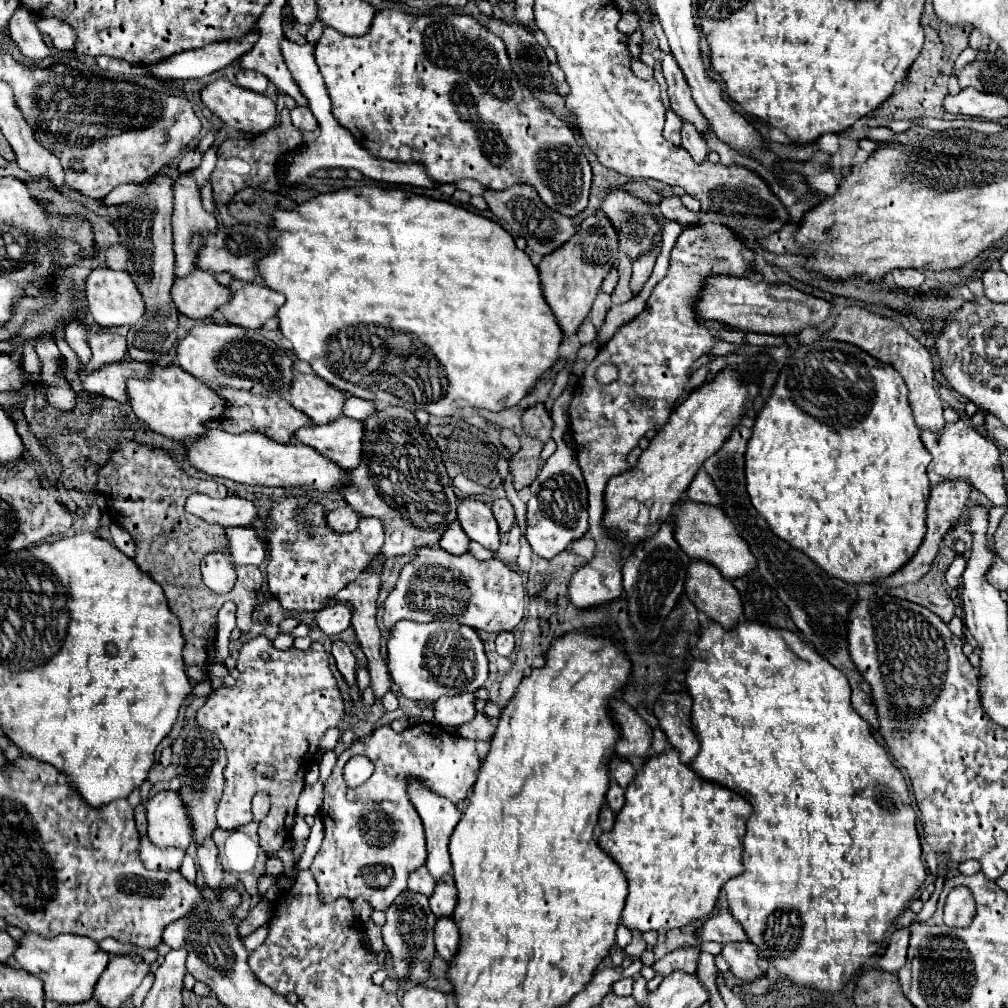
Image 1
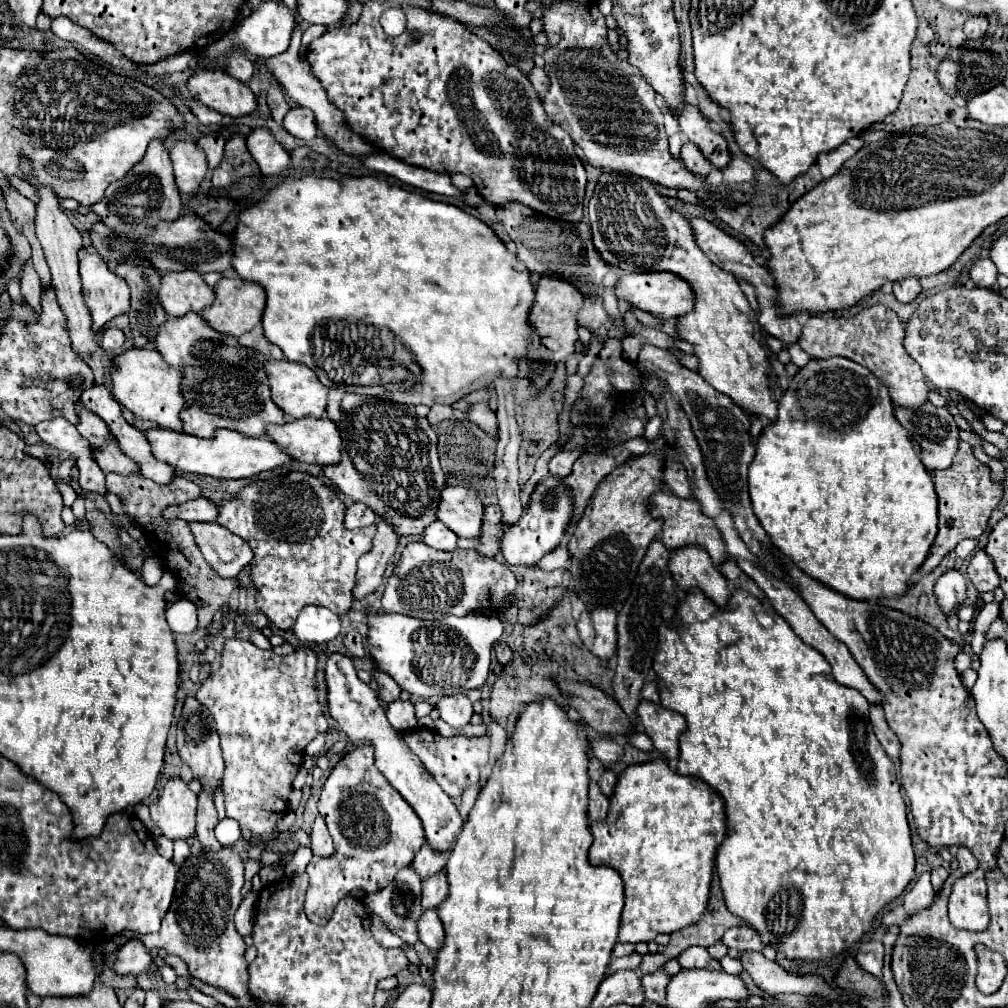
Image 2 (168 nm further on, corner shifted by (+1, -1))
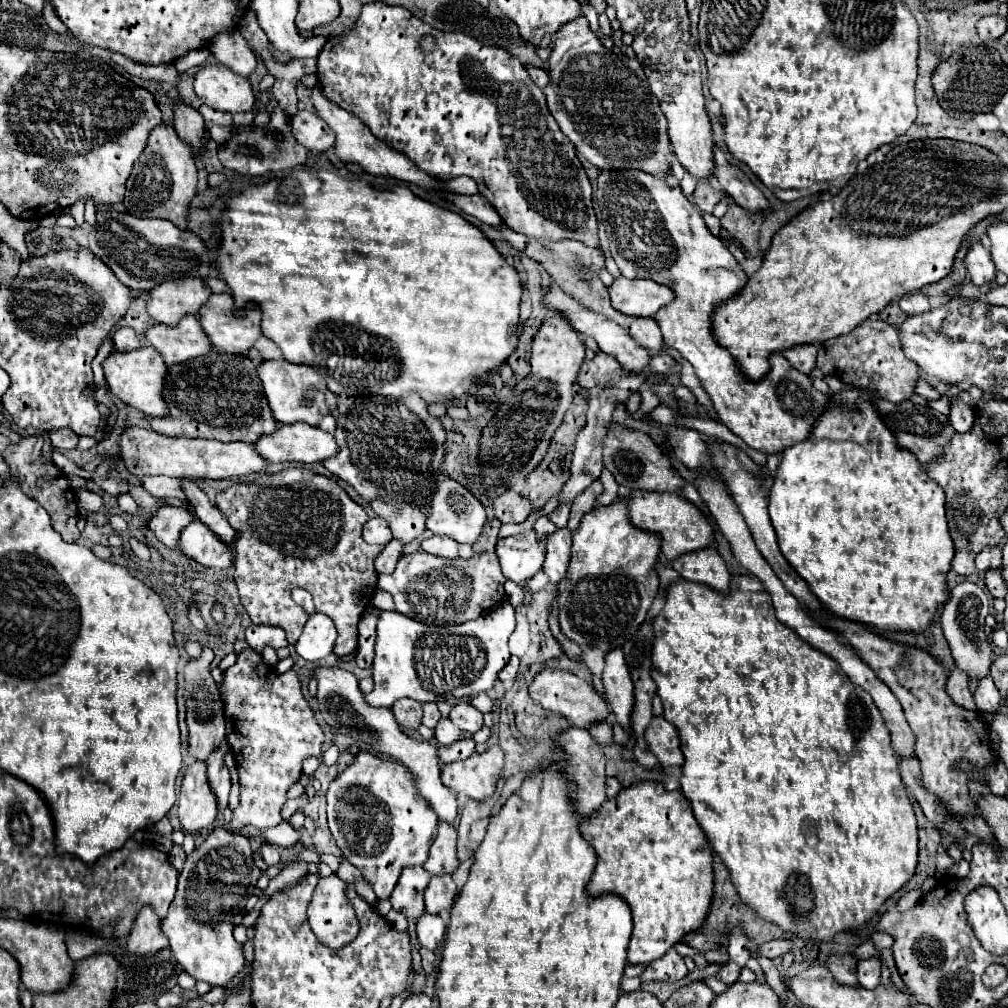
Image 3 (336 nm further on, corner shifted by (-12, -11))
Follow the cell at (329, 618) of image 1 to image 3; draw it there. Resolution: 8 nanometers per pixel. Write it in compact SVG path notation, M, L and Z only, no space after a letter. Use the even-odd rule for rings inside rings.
M311 613L299 641L295 643L295 649L305 661L321 661L333 653L335 641L337 629L331 617L323 613Z

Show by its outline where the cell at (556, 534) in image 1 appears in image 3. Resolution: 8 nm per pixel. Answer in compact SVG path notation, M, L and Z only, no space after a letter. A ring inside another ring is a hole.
M537 531L523 535L511 535L497 543L497 557L503 569L503 575L515 583L531 579L541 571L547 555L549 535L537 539Z

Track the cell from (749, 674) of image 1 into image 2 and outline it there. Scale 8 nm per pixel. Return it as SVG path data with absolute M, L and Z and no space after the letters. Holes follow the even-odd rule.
M690 589L686 593L686 597L676 605L676 615L670 623L664 623L660 625L660 641L658 641L658 647L656 647L656 657L654 657L654 671L656 671L656 679L658 679L658 693L660 693L660 705L666 707L666 709L672 709L672 711L678 711L684 719L686 719L686 731L678 737L680 741L680 757L678 757L678 767L676 771L680 775L690 775L690 777L700 777L702 781L706 781L712 789L716 789L716 793L722 795L722 801L724 801L724 813L726 813L726 839L724 843L720 845L720 849L716 851L716 871L718 871L718 877L720 877L720 887L722 887L722 893L724 893L724 903L728 905L728 911L738 915L740 919L744 919L750 927L754 927L762 941L770 947L776 947L778 951L782 951L788 959L826 959L826 957L836 957L840 955L842 951L850 949L852 945L856 945L858 939L862 939L868 931L870 931L870 925L876 917L876 913L886 907L894 897L898 897L906 887L908 883L912 881L914 877L914 849L912 849L912 841L910 841L910 829L908 829L908 819L906 819L906 805L904 805L904 799L902 799L902 793L900 793L900 783L898 783L898 777L896 777L896 767L892 763L892 759L886 755L886 751L882 749L882 745L878 743L878 739L874 737L874 731L872 731L872 723L868 719L868 701L856 691L856 689L850 689L850 687L844 687L840 683L836 683L836 679L832 677L832 671L830 671L830 665L828 661L824 659L822 653L818 653L816 649L808 647L800 637L794 635L794 631L786 625L786 621L770 609L770 615L774 619L774 625L772 627L762 627L756 619L756 613L760 611L766 611L766 605L762 601L758 601L756 597L752 597L750 593L746 591L734 591L726 603L726 607L718 607L716 603L712 603L700 589Z

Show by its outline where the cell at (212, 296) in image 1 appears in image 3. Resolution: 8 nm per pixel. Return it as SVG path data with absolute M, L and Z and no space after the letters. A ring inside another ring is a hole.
M173 279L151 289L147 313L153 321L175 327L185 315L199 315L211 297L211 289L203 279Z

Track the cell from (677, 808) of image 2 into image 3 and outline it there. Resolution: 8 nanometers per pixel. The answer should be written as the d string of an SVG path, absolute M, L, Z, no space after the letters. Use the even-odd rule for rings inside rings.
M637 781L615 799L605 801L599 815L581 821L581 833L597 851L597 867L587 885L589 895L617 893L631 907L633 935L627 951L629 963L647 965L663 957L687 933L703 925L713 901L713 851L693 815L691 801L681 791L667 791L657 781Z

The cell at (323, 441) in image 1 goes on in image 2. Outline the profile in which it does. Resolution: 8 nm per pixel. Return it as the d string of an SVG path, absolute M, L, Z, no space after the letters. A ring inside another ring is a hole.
M300 417L296 421L284 425L268 425L268 437L284 449L292 459L302 463L316 463L316 465L334 465L340 461L340 433L338 427L330 419L316 419L316 417Z

